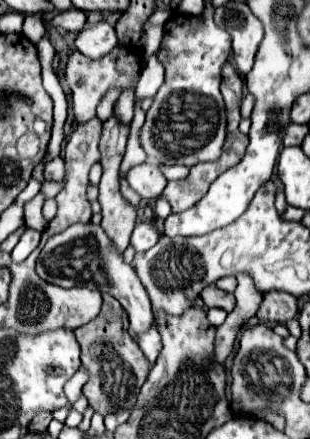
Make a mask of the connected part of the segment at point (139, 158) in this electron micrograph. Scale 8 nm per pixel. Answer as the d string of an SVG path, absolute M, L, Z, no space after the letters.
M138 106L134 108L134 120L130 124L130 138L128 138L128 146L126 146L126 154L124 154L124 160L122 160L122 170L120 170L120 176L126 178L128 170L146 162L146 154L144 150L140 148L140 142L138 142L138 132L140 132L140 124L144 124L144 108Z

